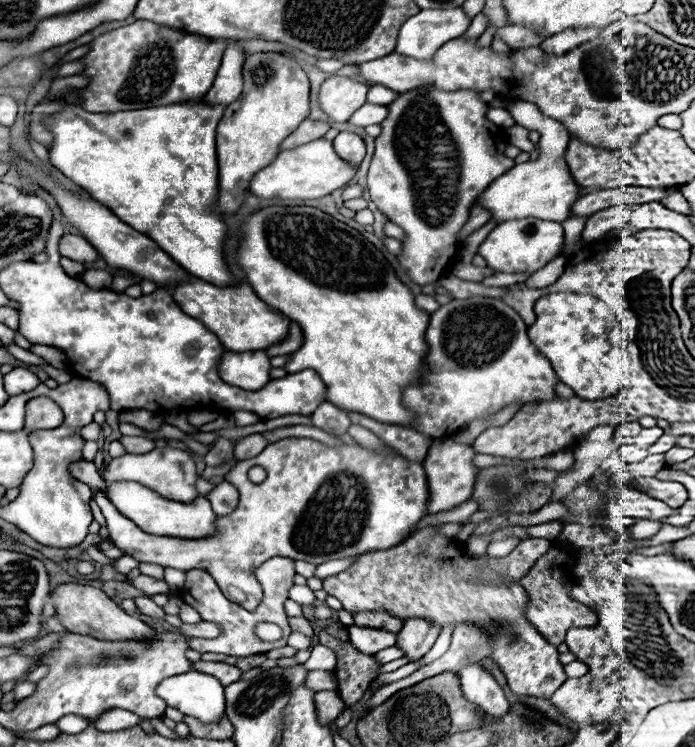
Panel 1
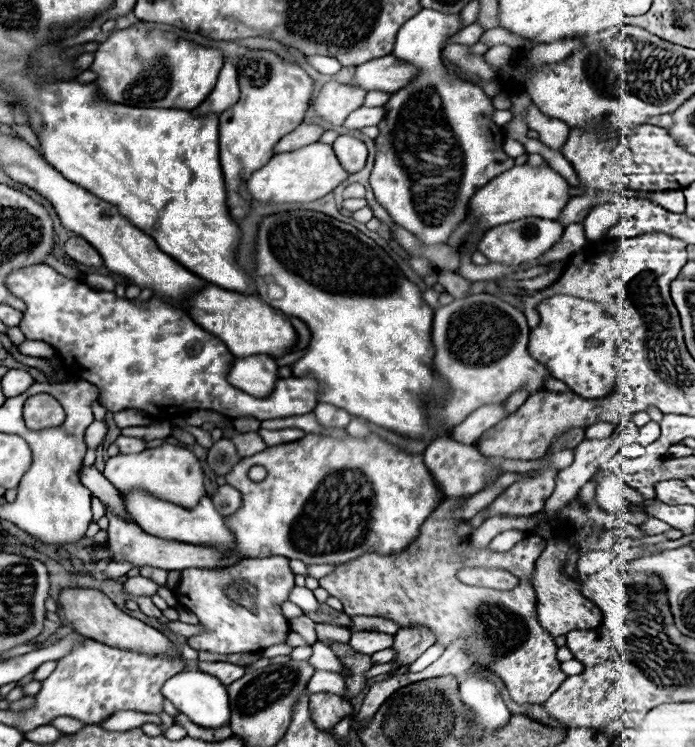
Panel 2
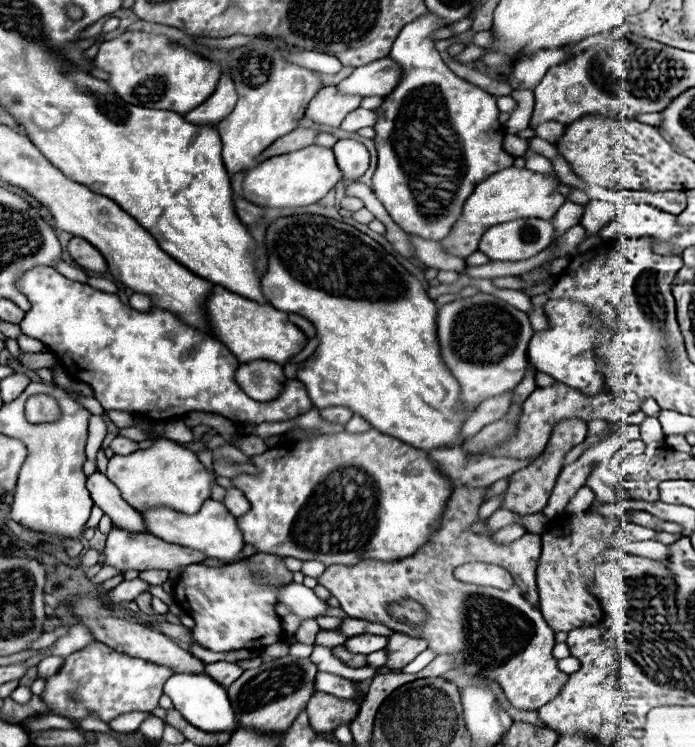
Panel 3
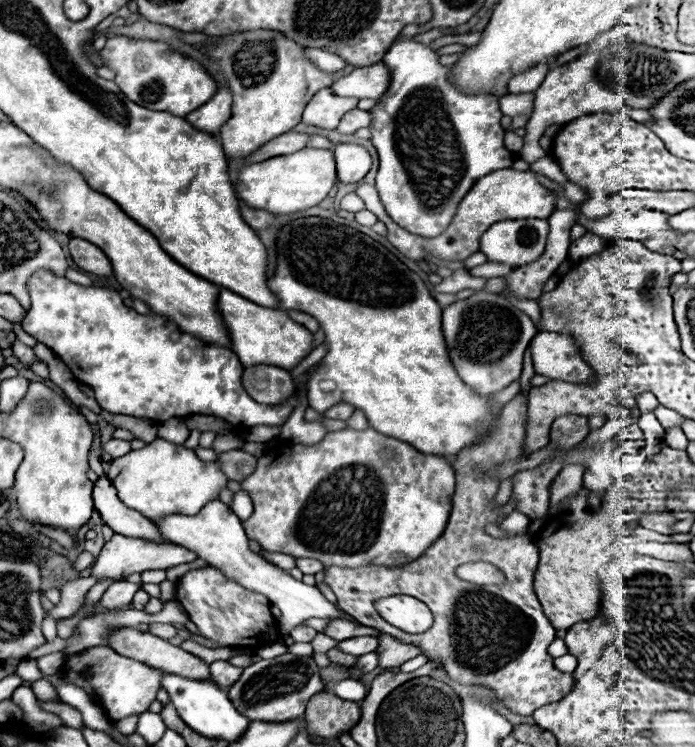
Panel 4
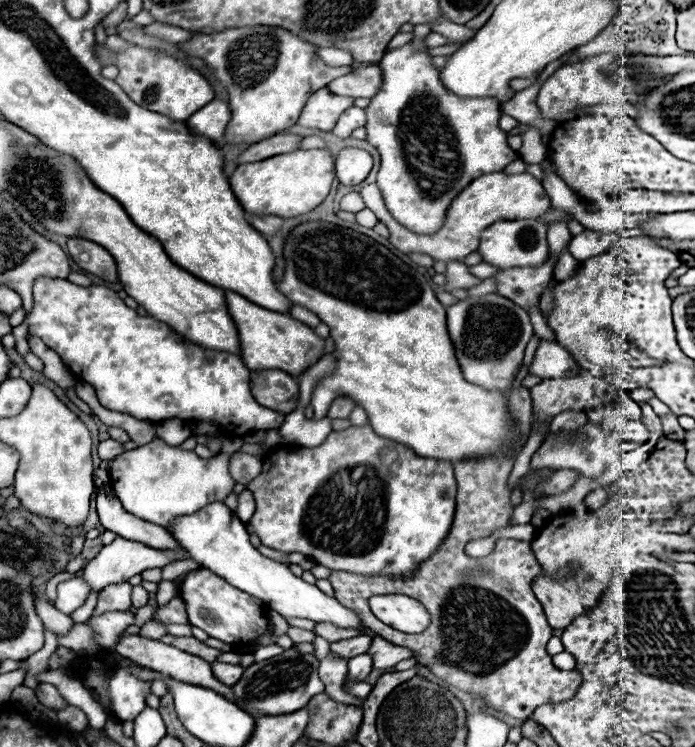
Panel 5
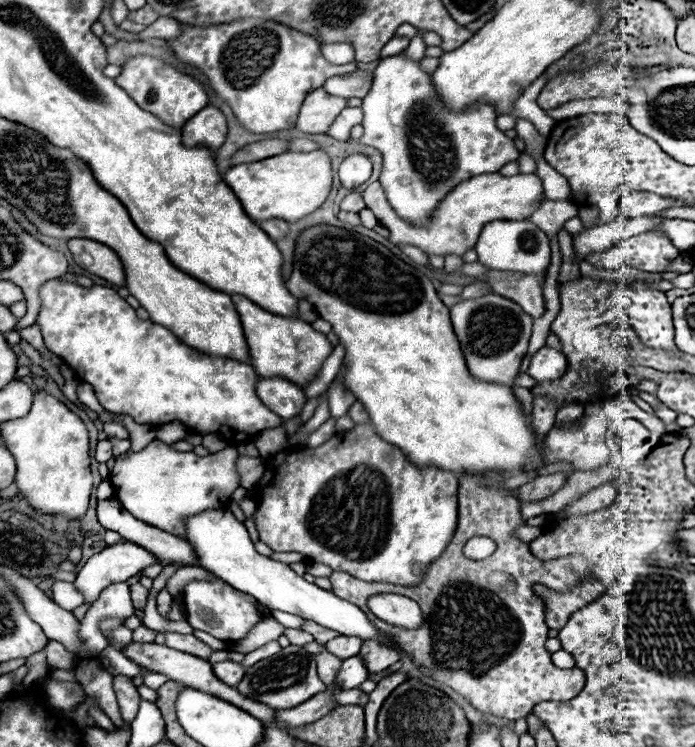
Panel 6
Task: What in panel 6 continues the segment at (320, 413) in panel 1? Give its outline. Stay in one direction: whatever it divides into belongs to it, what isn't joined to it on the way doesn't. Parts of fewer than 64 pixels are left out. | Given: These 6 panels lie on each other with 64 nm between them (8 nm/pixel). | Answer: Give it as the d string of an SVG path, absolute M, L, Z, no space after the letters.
M334 384L328 392L328 406L330 406L330 416L332 418L342 418L348 414L350 406L356 402L352 394L348 394L342 384Z

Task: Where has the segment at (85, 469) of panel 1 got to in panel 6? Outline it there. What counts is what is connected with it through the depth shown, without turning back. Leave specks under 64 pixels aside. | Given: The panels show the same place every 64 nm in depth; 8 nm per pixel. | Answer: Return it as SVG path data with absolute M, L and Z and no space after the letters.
M116 498L98 500L98 522L100 522L106 530L118 532L124 540L136 542L136 544L144 546L146 550L150 550L152 554L156 554L164 564L172 564L172 562L174 562L174 564L182 564L182 566L194 566L194 564L196 564L194 550L192 550L192 546L188 546L188 542L182 542L180 536L168 534L168 532L164 532L164 530L158 530L158 528L154 528L154 526L148 526L146 522L140 522L138 518L134 518L132 514L128 514L128 510L124 510Z

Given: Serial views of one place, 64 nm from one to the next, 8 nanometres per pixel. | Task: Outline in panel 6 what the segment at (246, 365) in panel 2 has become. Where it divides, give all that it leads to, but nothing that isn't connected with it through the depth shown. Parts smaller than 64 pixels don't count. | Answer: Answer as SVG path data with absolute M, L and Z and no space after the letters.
M258 376L256 394L282 420L288 420L288 418L300 414L306 404L302 388L282 376L276 376L276 378Z

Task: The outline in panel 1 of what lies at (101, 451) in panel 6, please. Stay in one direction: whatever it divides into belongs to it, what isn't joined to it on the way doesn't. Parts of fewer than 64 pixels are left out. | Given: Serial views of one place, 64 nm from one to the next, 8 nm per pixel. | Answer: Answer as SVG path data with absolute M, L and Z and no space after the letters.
M122 436L120 442L128 454L144 454L154 448L154 440L144 438L144 436Z

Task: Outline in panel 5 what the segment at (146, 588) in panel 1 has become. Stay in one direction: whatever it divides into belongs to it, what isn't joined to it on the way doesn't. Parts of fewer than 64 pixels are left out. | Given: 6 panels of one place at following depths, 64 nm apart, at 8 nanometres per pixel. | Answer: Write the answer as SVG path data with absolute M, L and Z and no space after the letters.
M120 582L120 584L112 584L112 586L106 586L104 590L100 590L98 604L96 604L96 610L92 616L104 614L108 610L130 610L132 588L134 586L130 582Z

